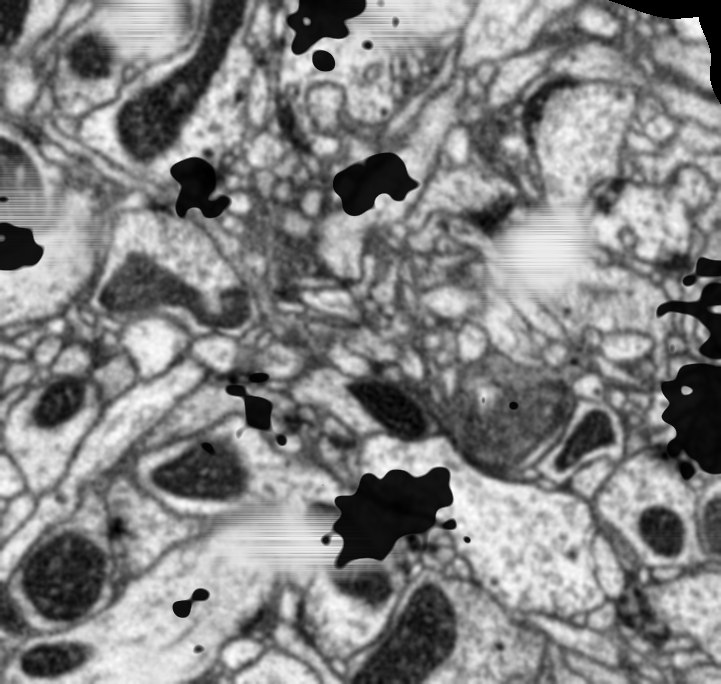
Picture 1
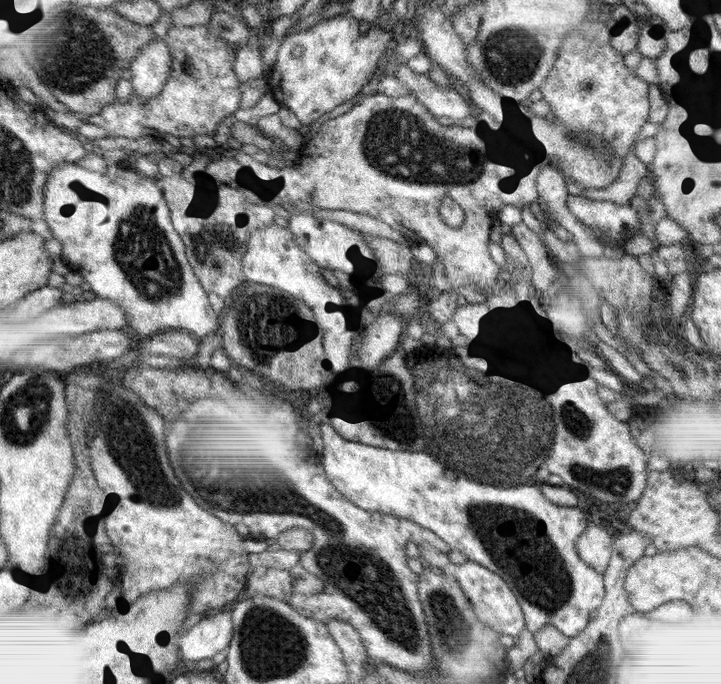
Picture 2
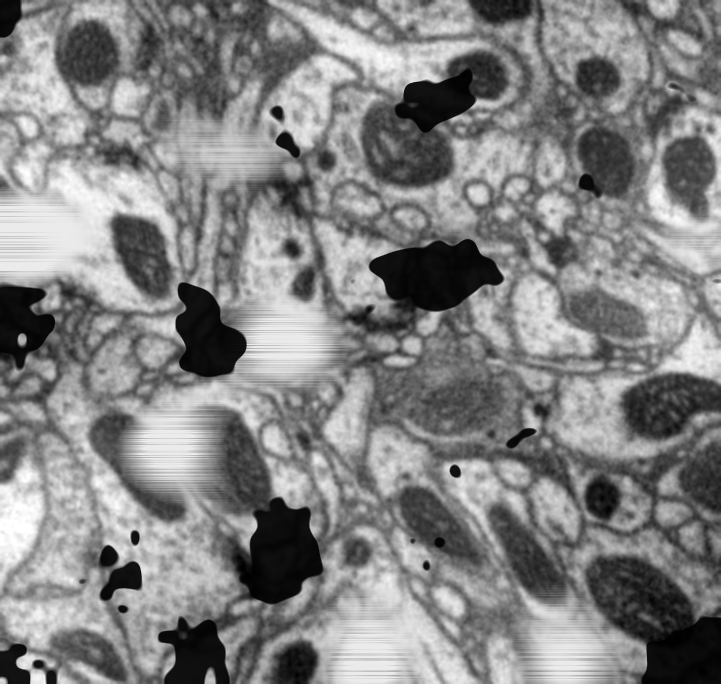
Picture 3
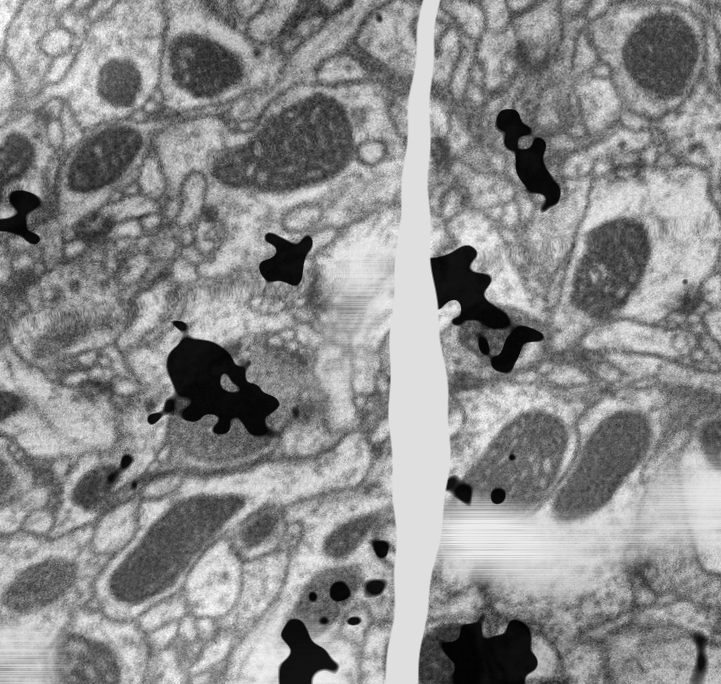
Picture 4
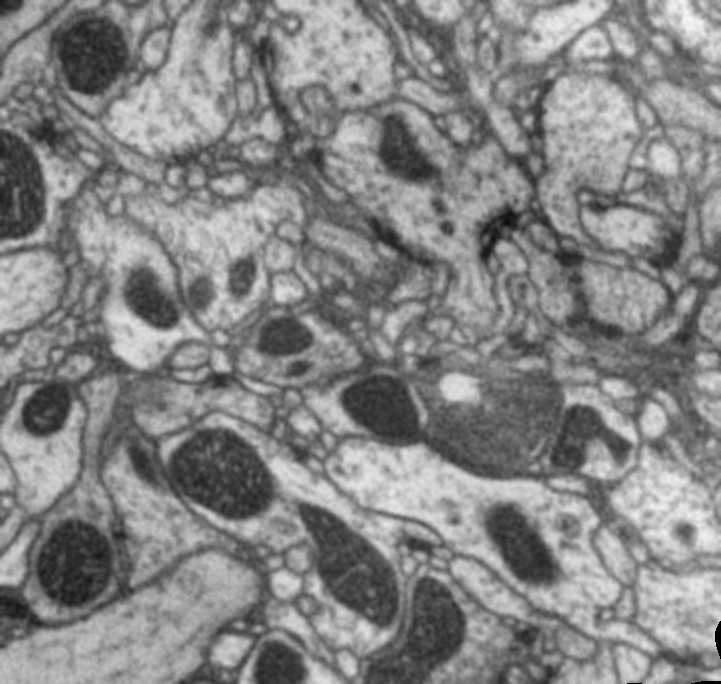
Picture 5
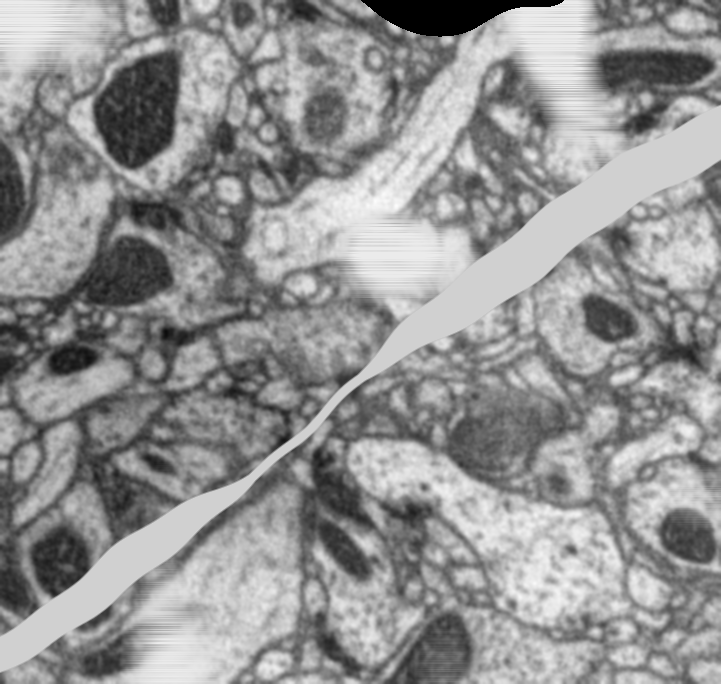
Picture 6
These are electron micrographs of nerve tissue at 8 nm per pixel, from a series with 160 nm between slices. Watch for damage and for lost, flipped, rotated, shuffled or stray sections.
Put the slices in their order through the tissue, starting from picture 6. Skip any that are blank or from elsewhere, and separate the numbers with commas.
6, 1, 5, 2, 4, 3

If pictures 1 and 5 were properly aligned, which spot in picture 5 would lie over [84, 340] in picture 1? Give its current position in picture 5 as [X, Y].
[86, 339]

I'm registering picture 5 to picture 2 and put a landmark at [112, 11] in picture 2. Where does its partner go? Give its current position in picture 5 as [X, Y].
[126, 6]

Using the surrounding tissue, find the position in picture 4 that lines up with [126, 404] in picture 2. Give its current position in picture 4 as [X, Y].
[616, 417]

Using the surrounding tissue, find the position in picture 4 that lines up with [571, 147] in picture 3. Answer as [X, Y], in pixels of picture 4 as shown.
[137, 146]

